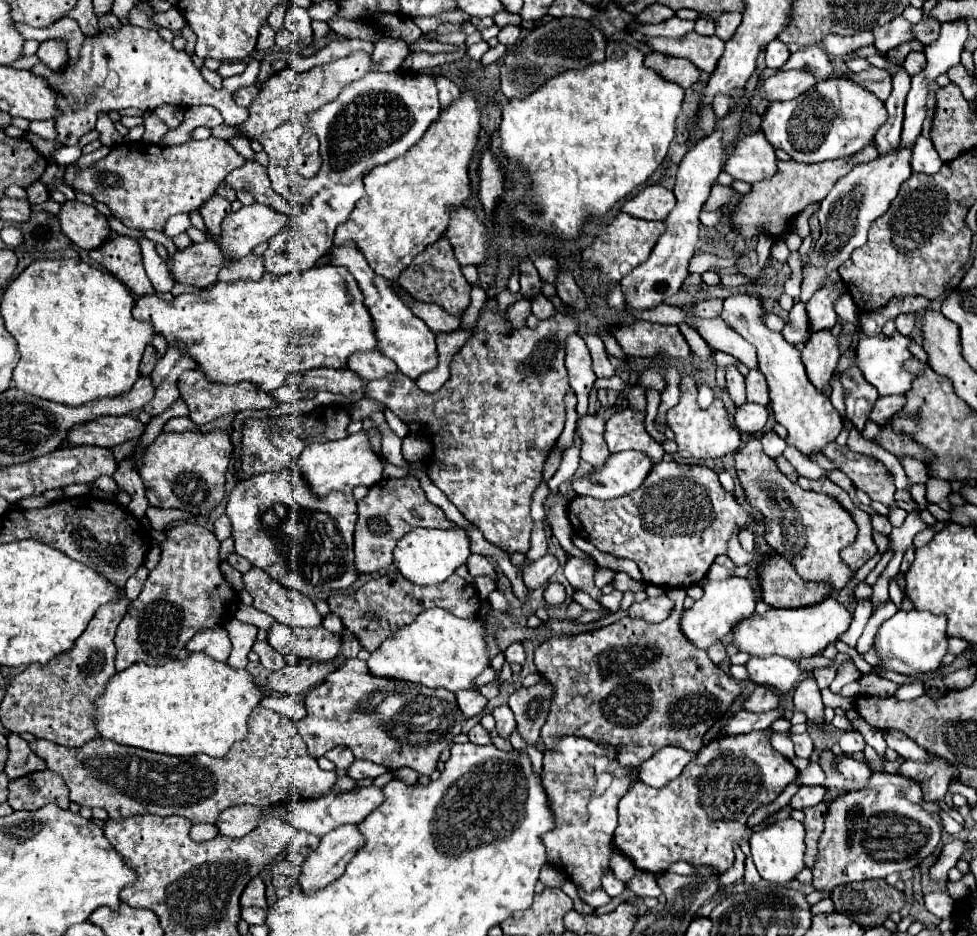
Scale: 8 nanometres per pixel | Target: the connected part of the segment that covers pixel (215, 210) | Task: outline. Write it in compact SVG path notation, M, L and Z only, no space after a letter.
M214 194L212 198L208 198L208 200L200 206L200 214L202 214L208 230L210 230L212 234L218 234L220 224L222 224L222 218L224 218L226 214L230 214L230 202L224 200L222 196Z

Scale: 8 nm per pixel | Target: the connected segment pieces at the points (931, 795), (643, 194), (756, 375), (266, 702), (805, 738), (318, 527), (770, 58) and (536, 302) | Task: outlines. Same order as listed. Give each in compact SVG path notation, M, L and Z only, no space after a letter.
M930 756L928 760L908 760L900 768L902 776L908 776L924 786L924 800L940 804L948 792L950 782L958 778L958 768L950 766L944 758Z
M646 186L636 196L626 200L620 210L634 218L664 220L666 214L670 214L670 210L674 208L674 204L676 204L674 194L664 186Z
M750 370L745 377L746 398L748 402L756 402L762 406L768 406L768 386L764 375L758 370Z
M266 696L262 702L260 702L264 708L270 708L290 720L300 720L304 718L304 704L290 698L290 696Z
M804 732L804 734L788 734L790 740L794 742L794 750L796 750L796 756L800 758L810 758L814 746L812 746L812 740L810 736Z
M284 468L278 474L258 474L246 482L238 482L228 496L226 516L232 522L234 552L248 558L252 566L262 568L270 578L292 588L304 596L314 596L328 590L350 588L360 572L354 568L354 524L356 524L356 500L352 494L334 492L326 498L314 498L304 480L292 470Z
M778 38L766 46L766 66L768 68L780 68L788 58L790 58L788 46L780 42Z
M538 294L538 296L534 296L532 298L532 314L536 316L536 318L548 318L548 316L552 316L552 312L554 312L554 306L546 300L546 296L542 296L542 294Z

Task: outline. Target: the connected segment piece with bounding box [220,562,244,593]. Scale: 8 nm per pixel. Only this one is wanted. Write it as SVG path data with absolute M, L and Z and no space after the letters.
M221 562L220 570L226 580L234 586L236 592L239 593L243 590L244 584L242 581L242 574L238 572L238 570L232 568L227 562Z

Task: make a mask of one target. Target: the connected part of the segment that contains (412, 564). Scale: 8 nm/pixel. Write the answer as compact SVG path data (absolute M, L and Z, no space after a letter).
M462 528L454 530L414 530L406 534L406 538L398 540L398 546L394 548L394 564L396 570L412 584L430 586L444 582L458 566L462 566L470 556L470 542Z

